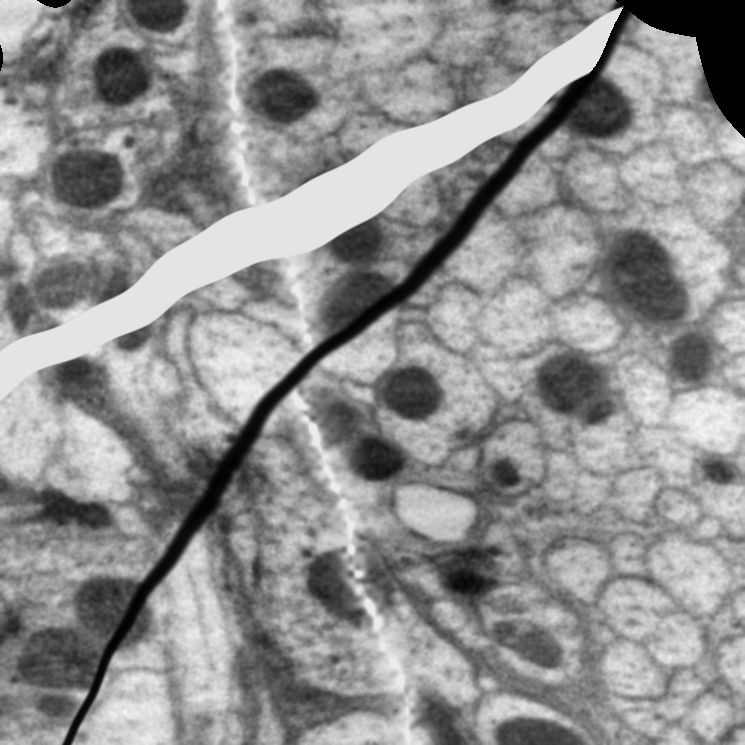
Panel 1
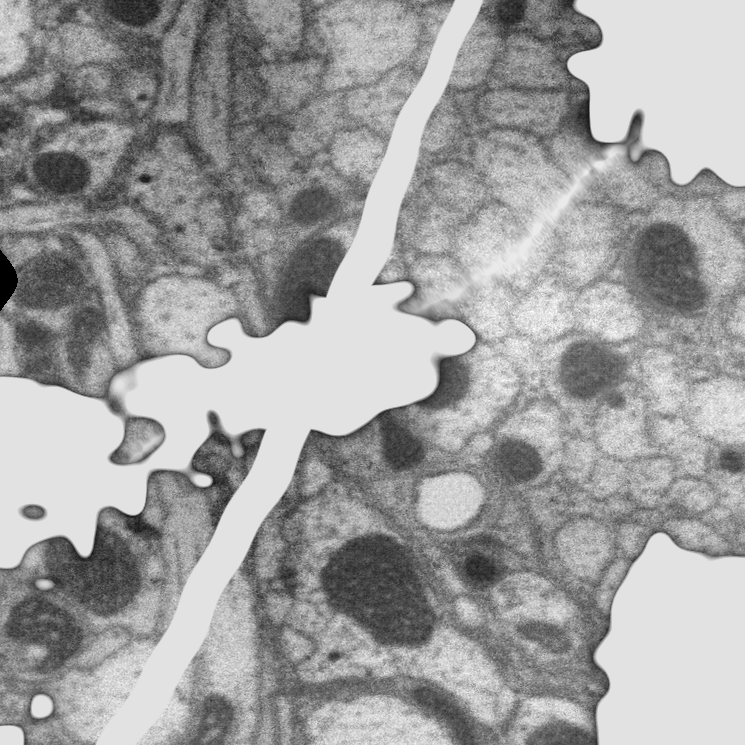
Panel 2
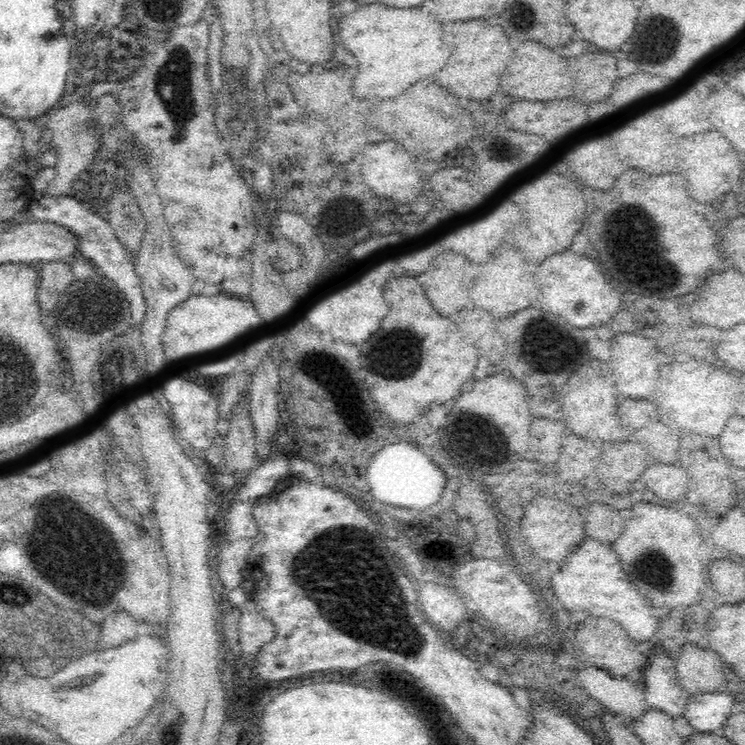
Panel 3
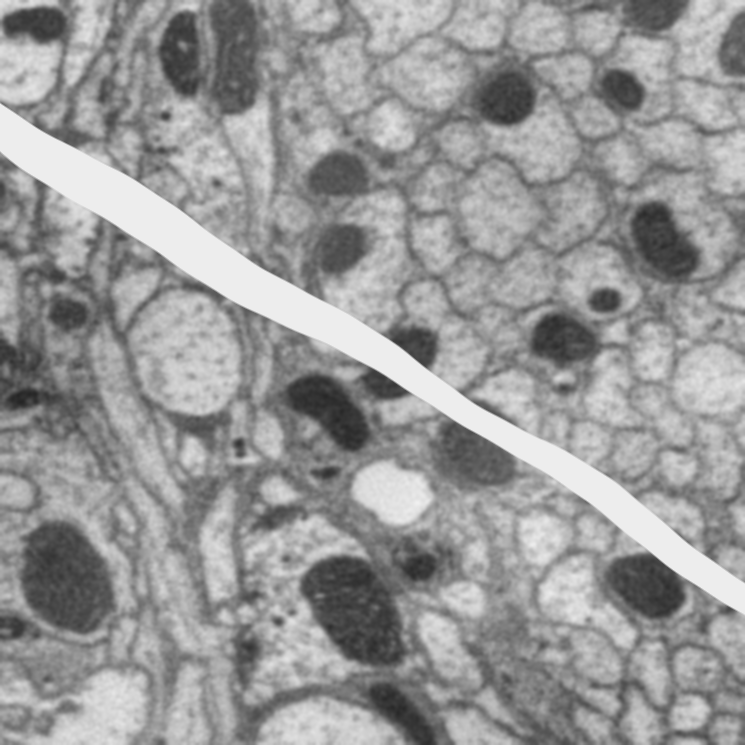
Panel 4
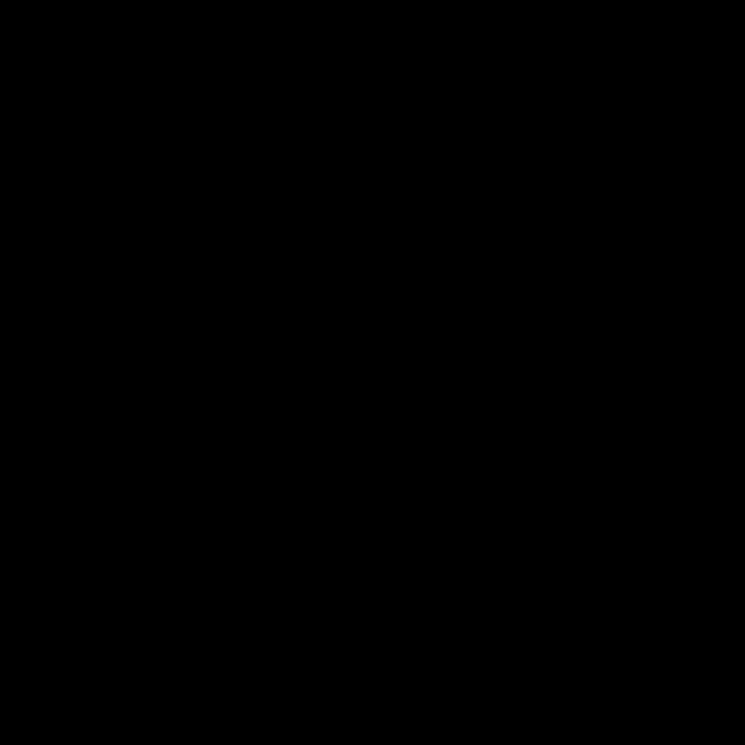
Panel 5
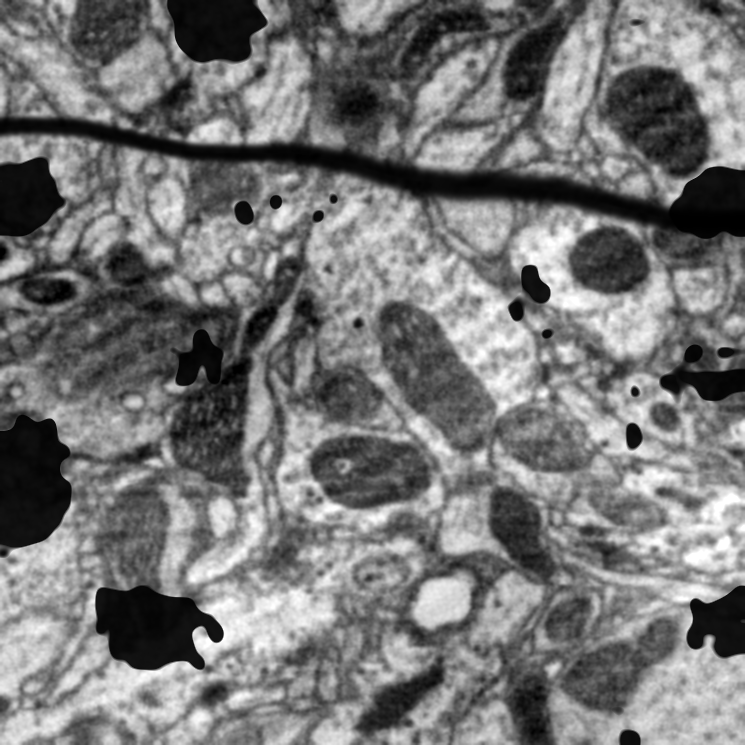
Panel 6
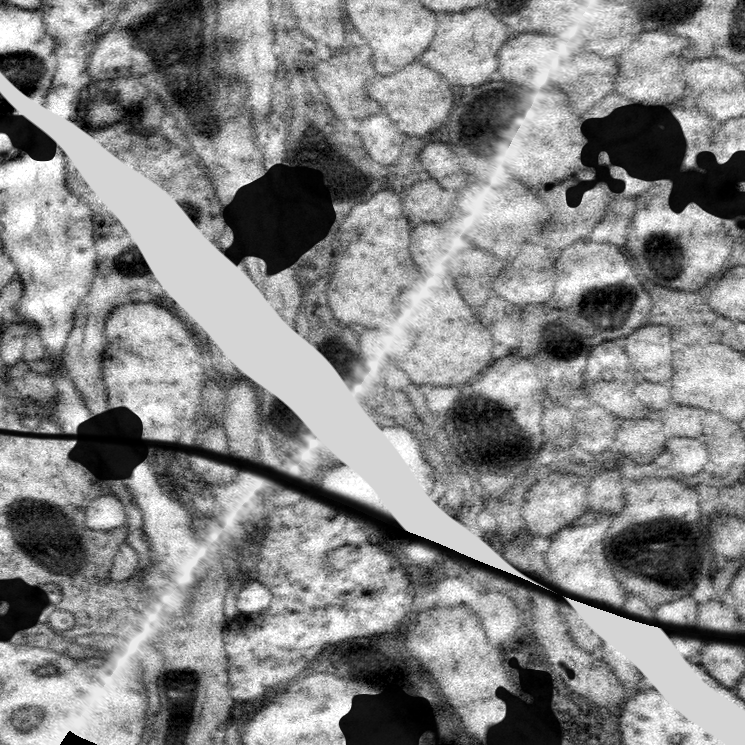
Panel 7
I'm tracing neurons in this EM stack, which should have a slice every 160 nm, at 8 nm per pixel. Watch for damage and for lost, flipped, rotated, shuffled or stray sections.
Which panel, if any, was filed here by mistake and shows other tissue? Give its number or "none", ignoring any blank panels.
6

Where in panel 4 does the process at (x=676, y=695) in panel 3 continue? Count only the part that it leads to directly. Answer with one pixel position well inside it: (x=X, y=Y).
(x=652, y=657)

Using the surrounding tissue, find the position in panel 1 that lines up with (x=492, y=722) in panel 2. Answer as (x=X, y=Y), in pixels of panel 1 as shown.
(x=475, y=724)

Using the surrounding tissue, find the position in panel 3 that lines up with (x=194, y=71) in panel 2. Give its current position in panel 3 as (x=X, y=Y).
(x=222, y=84)

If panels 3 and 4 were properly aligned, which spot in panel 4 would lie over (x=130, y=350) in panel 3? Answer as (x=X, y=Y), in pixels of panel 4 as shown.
(x=102, y=349)

